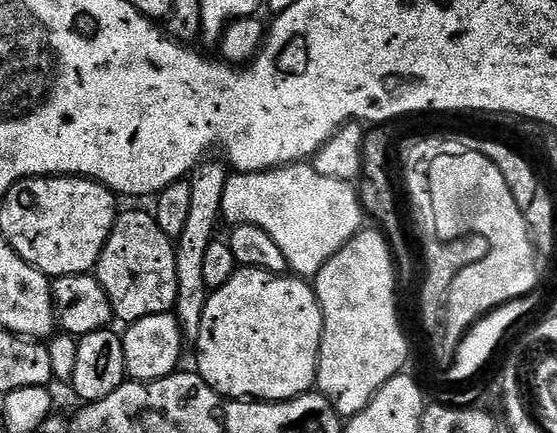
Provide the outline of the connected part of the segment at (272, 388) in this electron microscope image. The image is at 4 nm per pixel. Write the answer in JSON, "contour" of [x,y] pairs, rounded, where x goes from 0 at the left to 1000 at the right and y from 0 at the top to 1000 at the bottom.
{"contour":[[[429,617],[425,628],[370,686],[366,734],[352,788],[352,857],[397,915],[456,928],[497,928],[548,915],[571,873],[571,820],[578,788],[578,718],[571,684],[548,644],[478,628],[472,619]]]}

